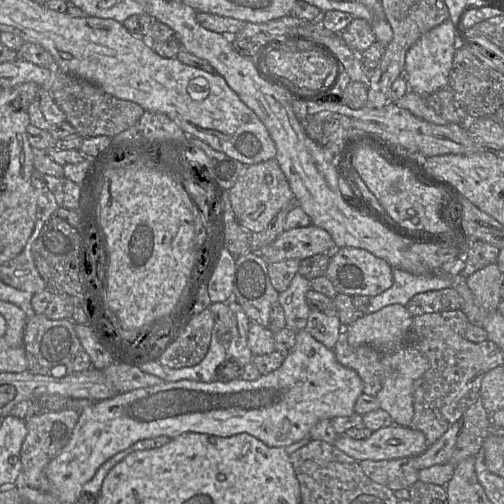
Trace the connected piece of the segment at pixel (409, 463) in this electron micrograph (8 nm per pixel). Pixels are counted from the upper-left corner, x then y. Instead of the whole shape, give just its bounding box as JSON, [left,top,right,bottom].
[359,457,419,491]

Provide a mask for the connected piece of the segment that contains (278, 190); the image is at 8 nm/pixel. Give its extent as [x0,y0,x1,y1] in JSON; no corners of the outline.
[228,159,293,233]

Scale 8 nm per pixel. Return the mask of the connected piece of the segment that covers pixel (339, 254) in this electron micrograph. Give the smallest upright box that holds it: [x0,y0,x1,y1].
[325,248,393,297]

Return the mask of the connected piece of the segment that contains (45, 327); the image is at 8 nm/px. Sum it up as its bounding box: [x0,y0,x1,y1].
[23,314,92,377]

